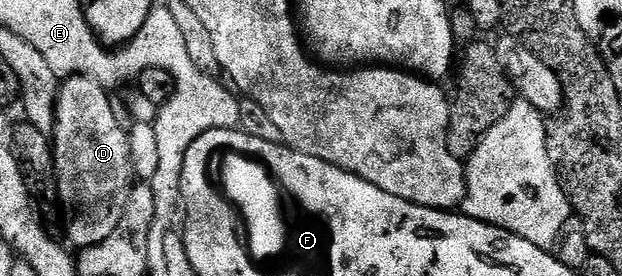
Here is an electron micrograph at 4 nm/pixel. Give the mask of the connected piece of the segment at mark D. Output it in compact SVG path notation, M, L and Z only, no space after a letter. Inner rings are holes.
M74 74L71 78L63 79L60 83L60 93L56 97L56 129L54 131L54 153L56 156L56 192L59 205L64 210L64 222L68 225L68 238L76 245L76 248L85 246L97 246L114 228L118 226L124 215L124 207L128 201L128 196L132 192L134 185L133 162L131 154L131 144L129 142L129 131L120 123L120 118L116 115L116 110L112 107L112 98L109 91L98 80L88 78L85 74Z

